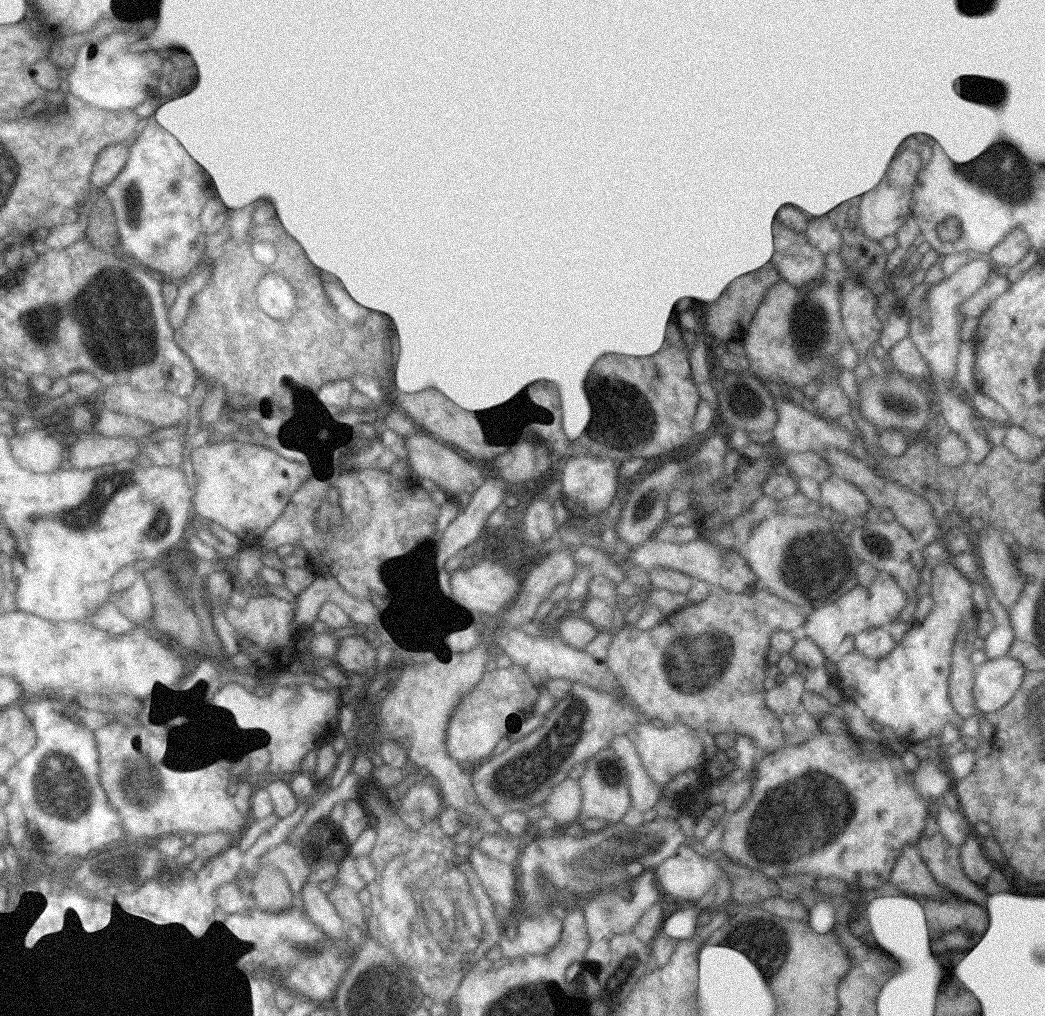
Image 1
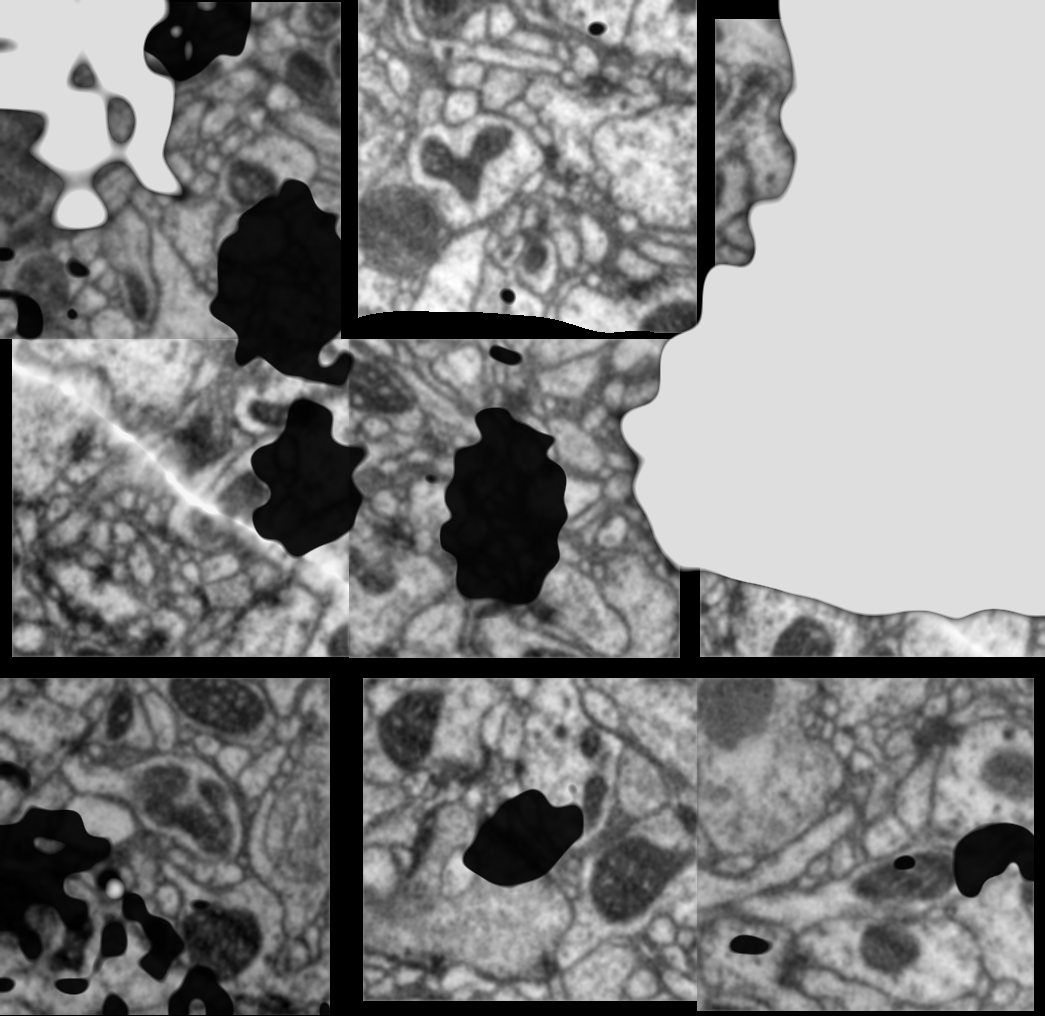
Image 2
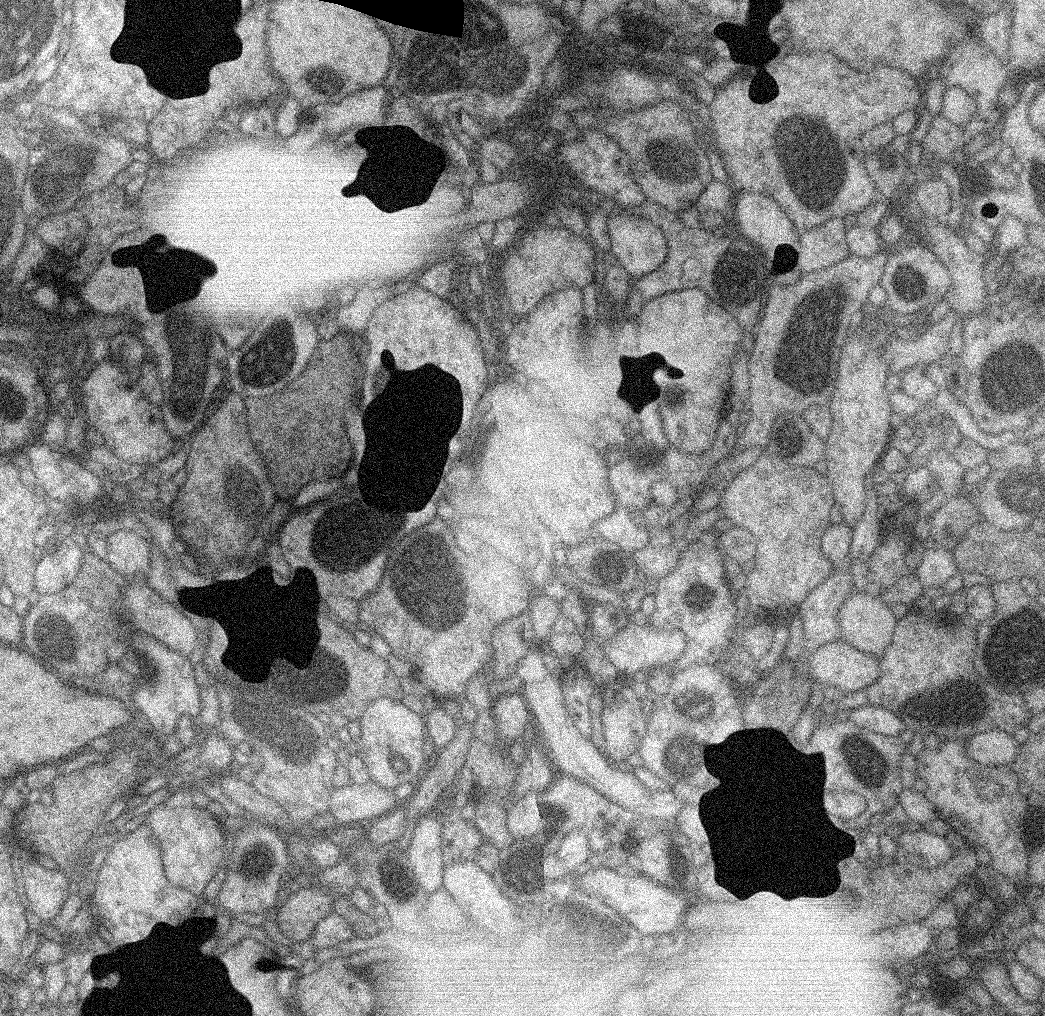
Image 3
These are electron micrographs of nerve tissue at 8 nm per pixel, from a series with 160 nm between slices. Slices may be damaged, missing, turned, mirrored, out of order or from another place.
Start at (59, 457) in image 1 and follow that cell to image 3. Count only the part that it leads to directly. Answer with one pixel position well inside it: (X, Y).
(127, 552)

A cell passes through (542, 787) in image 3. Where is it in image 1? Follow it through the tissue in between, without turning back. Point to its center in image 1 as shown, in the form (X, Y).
(504, 698)

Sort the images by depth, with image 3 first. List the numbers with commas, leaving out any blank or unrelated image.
3, 2, 1

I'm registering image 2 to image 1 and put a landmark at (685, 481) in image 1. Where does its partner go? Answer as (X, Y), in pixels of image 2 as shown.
(377, 396)

